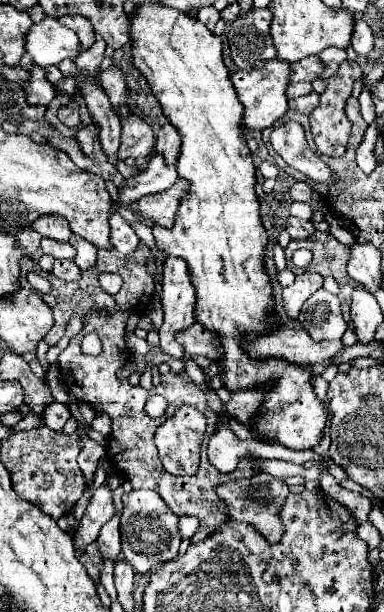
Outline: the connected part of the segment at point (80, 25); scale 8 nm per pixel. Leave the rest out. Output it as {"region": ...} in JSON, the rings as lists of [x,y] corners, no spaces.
{"region":[[[61,16],[59,22],[65,24],[67,28],[71,28],[73,32],[77,32],[77,36],[81,40],[81,50],[87,50],[95,42],[93,26],[89,24],[89,20],[85,20],[85,16]]]}

